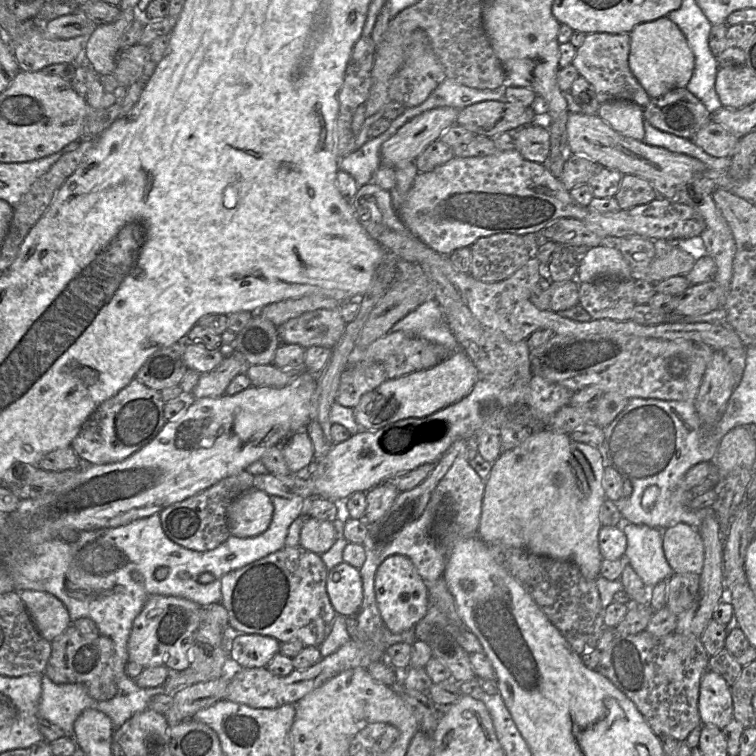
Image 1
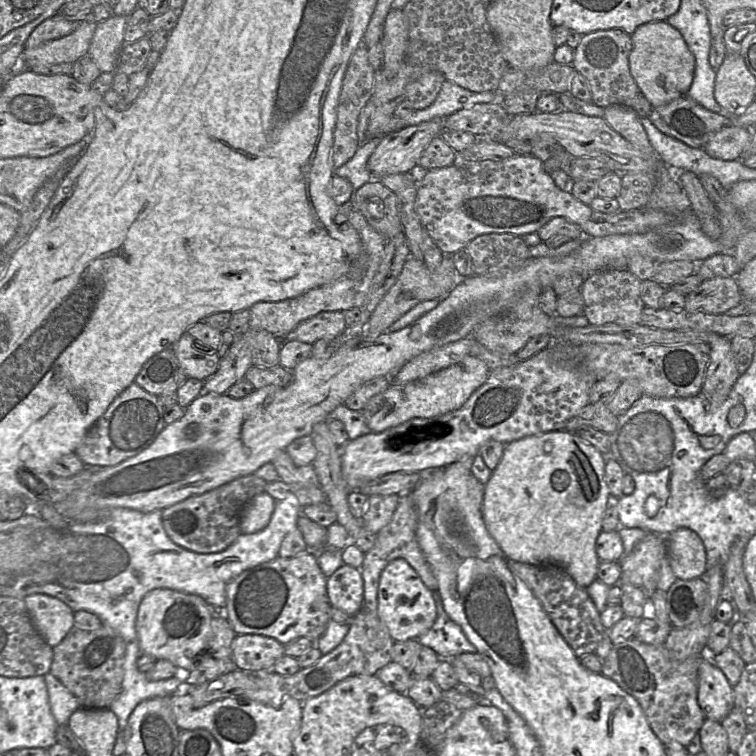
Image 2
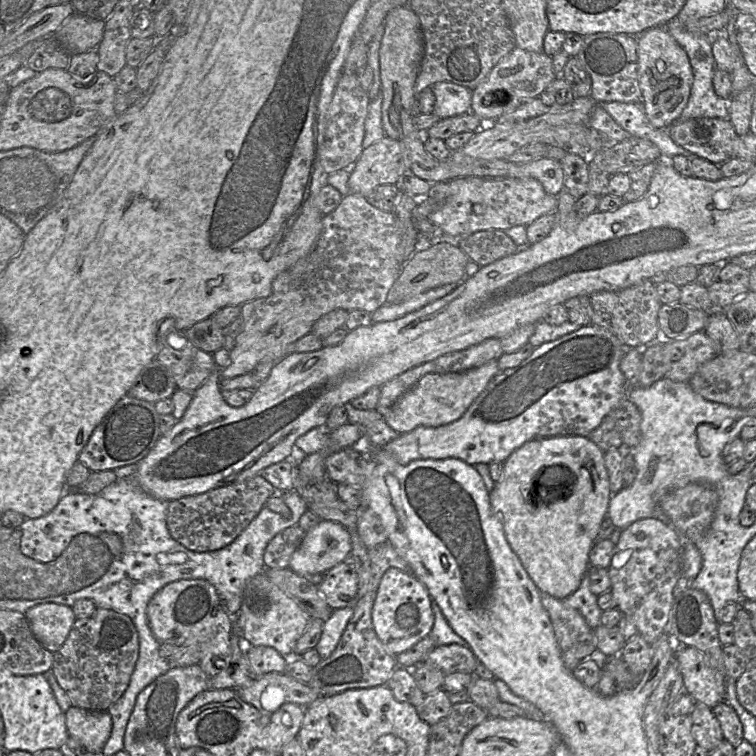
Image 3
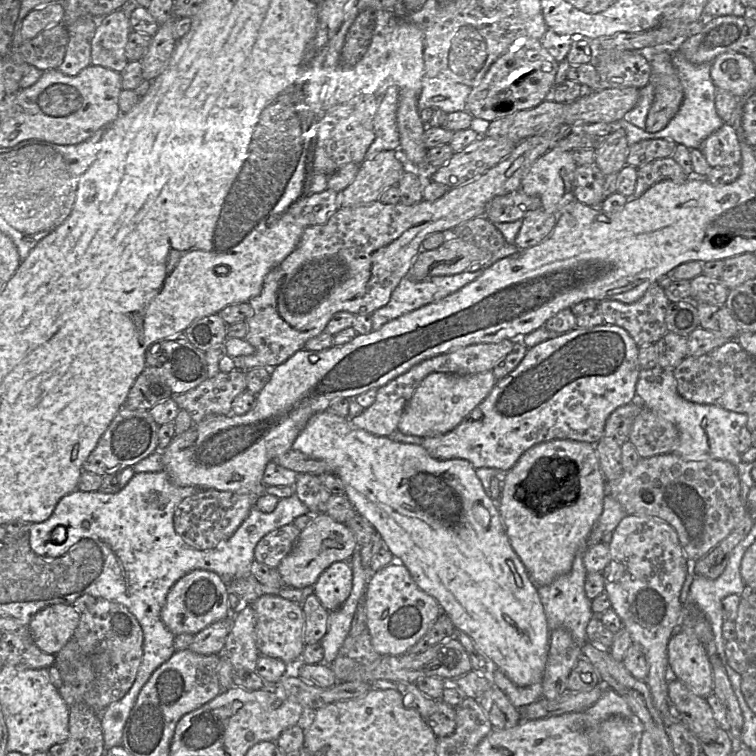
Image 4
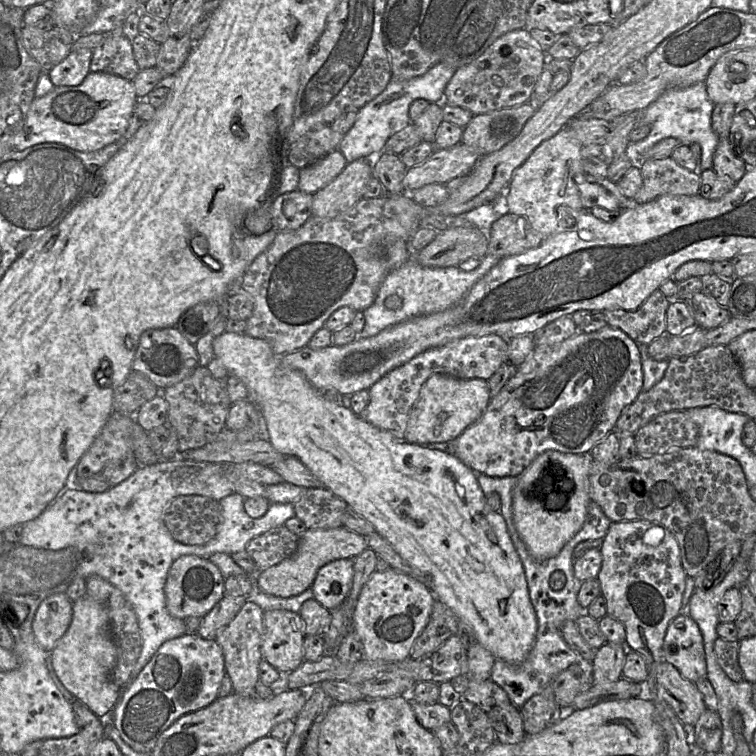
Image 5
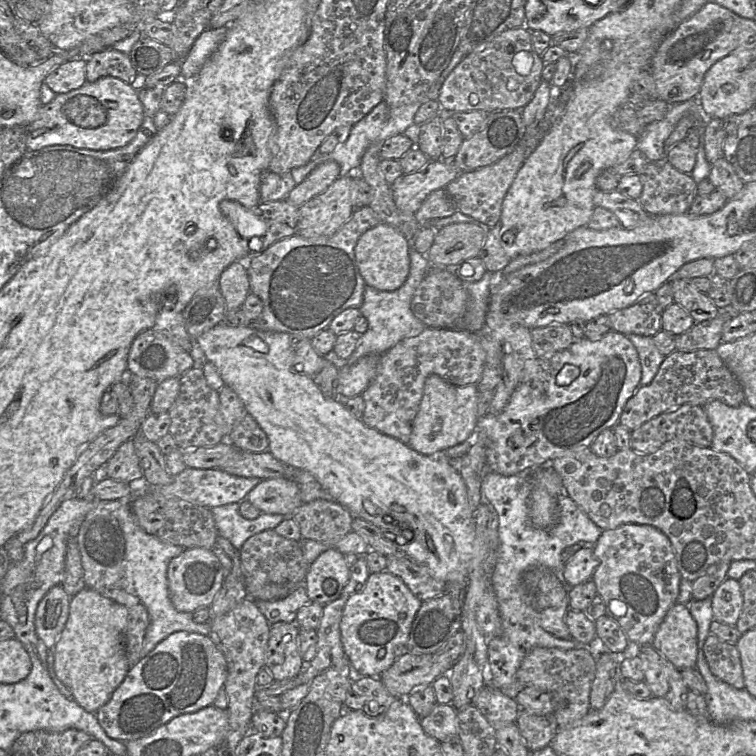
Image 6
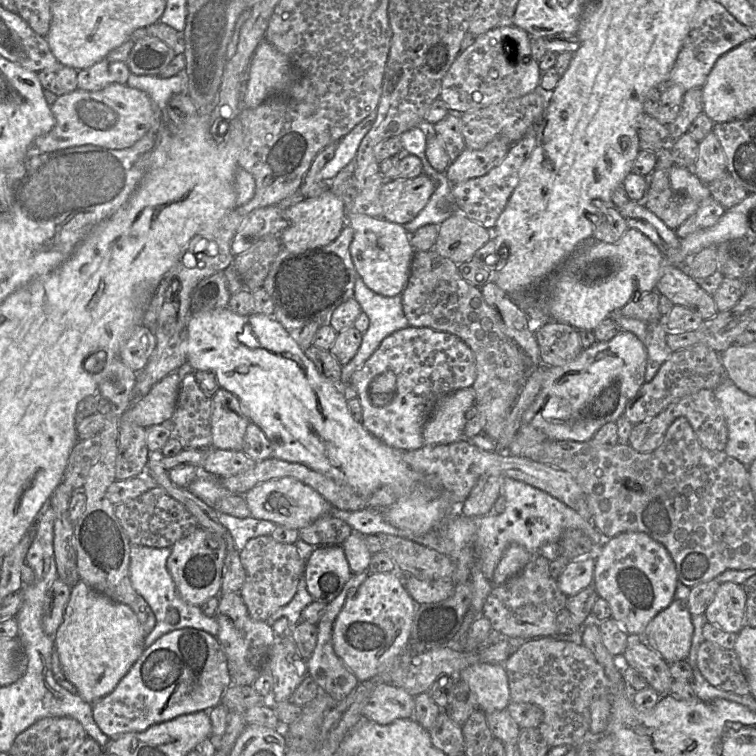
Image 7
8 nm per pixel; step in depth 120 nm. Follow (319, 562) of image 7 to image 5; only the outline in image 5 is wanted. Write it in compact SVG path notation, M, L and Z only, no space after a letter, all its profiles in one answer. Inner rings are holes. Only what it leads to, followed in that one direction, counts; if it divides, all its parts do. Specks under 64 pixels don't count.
M332 560L317 571L311 585L313 598L328 610L337 608L348 595L353 579L353 560Z

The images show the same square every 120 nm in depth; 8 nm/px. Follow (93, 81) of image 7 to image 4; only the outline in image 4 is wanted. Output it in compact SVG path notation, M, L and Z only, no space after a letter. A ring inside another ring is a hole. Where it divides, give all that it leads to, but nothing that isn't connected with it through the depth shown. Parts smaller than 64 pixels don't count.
M118 9L99 19L95 35L90 41L92 65L113 70L121 75L129 63L126 57L126 45L131 32L130 18L124 9Z

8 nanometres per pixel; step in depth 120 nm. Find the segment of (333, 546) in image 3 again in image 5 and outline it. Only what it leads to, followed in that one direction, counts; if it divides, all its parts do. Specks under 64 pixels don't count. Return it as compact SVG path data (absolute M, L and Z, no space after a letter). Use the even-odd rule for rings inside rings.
M344 526L306 529L300 535L298 547L291 556L258 573L257 585L262 591L279 597L298 595L312 585L317 571L323 565L336 559L355 558L366 548L369 546L365 537Z

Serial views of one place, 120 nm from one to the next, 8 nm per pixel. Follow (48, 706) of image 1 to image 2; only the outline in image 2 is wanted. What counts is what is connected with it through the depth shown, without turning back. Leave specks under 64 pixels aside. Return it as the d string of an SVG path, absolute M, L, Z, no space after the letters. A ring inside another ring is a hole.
M50 672L44 675L52 715L59 725L66 725L71 714L80 708L76 697Z

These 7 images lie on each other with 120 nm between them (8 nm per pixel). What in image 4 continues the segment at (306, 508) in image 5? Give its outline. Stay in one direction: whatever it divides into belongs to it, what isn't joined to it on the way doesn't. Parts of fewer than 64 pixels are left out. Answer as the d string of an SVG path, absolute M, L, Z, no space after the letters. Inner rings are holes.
M298 473L295 493L311 514L325 513L325 504L332 494L318 476L311 473Z

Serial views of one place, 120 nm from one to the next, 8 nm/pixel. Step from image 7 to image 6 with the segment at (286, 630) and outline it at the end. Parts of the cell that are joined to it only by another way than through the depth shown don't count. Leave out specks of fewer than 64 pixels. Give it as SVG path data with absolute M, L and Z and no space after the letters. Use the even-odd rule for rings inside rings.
M304 584L297 586L288 596L276 600L255 600L258 609L270 624L296 622L298 609L311 602Z

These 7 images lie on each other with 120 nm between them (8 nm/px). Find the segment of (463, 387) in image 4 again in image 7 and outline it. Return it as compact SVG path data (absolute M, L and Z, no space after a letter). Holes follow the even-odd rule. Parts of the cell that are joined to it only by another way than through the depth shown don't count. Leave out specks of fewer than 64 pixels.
M470 388L457 390L443 397L436 405L422 431L428 445L450 444L465 439L465 414L475 404L475 393Z

